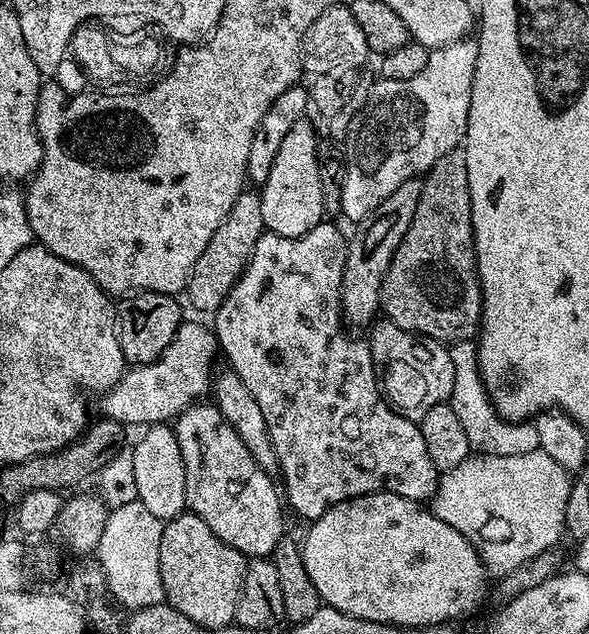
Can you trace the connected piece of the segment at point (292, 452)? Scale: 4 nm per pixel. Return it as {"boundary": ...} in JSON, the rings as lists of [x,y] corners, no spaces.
{"boundary":[[[322,223],[307,231],[302,237],[284,237],[271,232],[261,234],[259,243],[255,243],[255,251],[243,271],[243,275],[231,287],[227,299],[212,314],[211,328],[217,336],[220,352],[225,353],[229,360],[228,368],[243,379],[247,391],[255,395],[255,403],[259,403],[259,411],[263,411],[263,419],[267,419],[267,431],[271,435],[271,443],[275,447],[277,456],[277,469],[281,473],[280,484],[283,486],[283,497],[288,508],[306,517],[306,522],[317,521],[328,508],[344,501],[350,501],[356,497],[362,497],[368,493],[394,493],[400,497],[406,497],[418,503],[425,503],[437,492],[439,474],[435,463],[431,463],[431,455],[427,455],[427,443],[423,443],[420,424],[401,416],[396,409],[390,407],[383,400],[380,385],[377,384],[377,372],[371,359],[368,340],[357,337],[349,338],[344,333],[343,318],[341,315],[341,280],[343,279],[343,267],[345,266],[346,234],[341,234],[333,225]]]}

